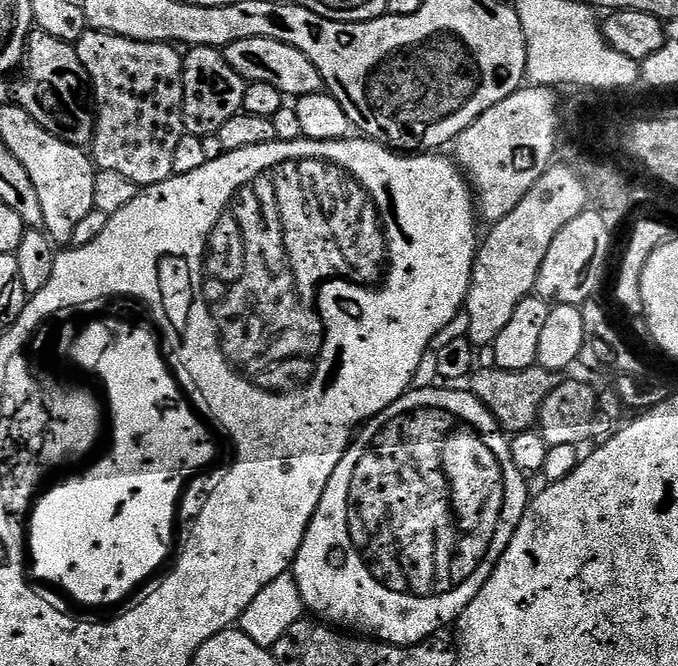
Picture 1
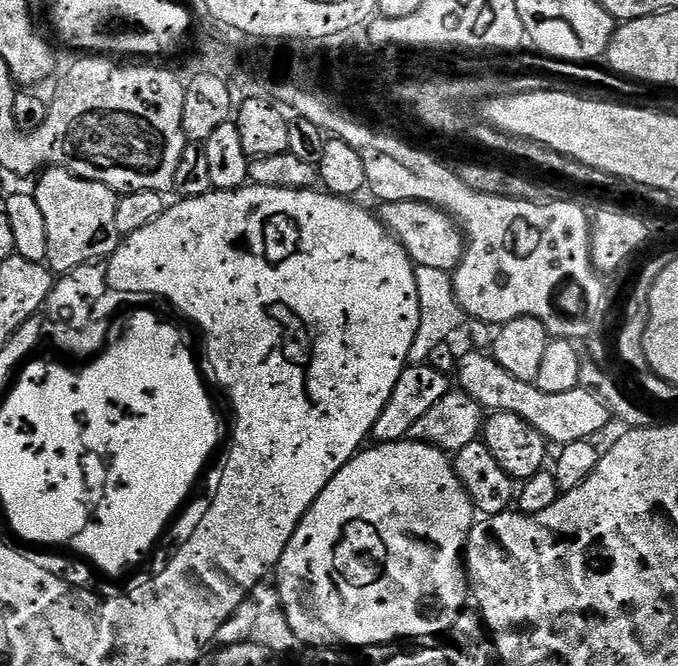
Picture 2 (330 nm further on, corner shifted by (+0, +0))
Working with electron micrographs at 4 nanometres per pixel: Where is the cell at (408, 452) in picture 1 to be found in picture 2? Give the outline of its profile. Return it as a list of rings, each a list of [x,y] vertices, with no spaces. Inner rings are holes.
[[[405,438],[389,444],[373,443],[372,448],[365,447],[342,466],[330,478],[330,482],[318,494],[318,498],[308,508],[308,512],[300,520],[294,530],[280,563],[274,572],[274,583],[280,589],[280,597],[286,610],[286,618],[290,622],[290,630],[294,630],[297,641],[308,648],[341,648],[355,650],[357,648],[374,648],[392,646],[397,642],[416,642],[419,636],[440,636],[447,633],[460,613],[465,611],[470,600],[470,585],[466,571],[466,549],[468,535],[478,513],[472,506],[472,499],[466,494],[458,474],[454,470],[449,453],[432,444],[424,444],[420,440]]]

